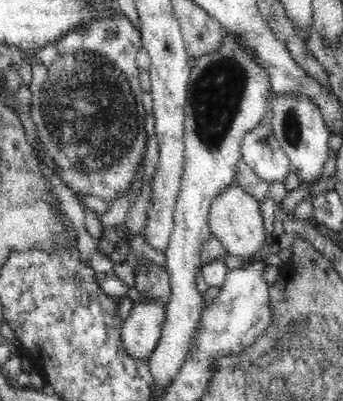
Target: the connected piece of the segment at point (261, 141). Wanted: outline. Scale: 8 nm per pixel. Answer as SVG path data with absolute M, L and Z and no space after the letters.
M268 122L252 129L244 137L241 146L244 162L260 179L270 184L274 181L283 182L292 169L287 154L273 136Z

